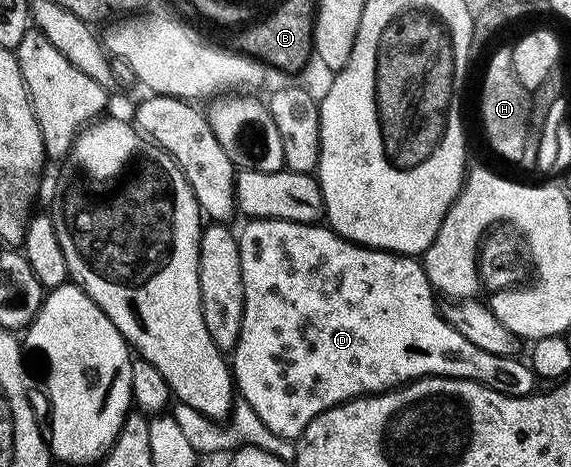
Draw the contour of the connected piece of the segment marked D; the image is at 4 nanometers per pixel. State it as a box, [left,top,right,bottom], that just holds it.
[230,219,538,441]

